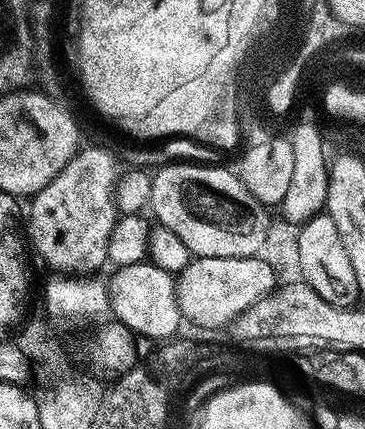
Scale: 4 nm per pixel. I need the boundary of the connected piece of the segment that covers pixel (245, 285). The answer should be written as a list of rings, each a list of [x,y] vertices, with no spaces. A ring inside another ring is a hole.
[[[259,256],[251,258],[199,258],[194,257],[176,275],[177,304],[181,317],[194,327],[224,322],[230,314],[248,305],[257,295],[266,295],[278,285],[278,275]]]

